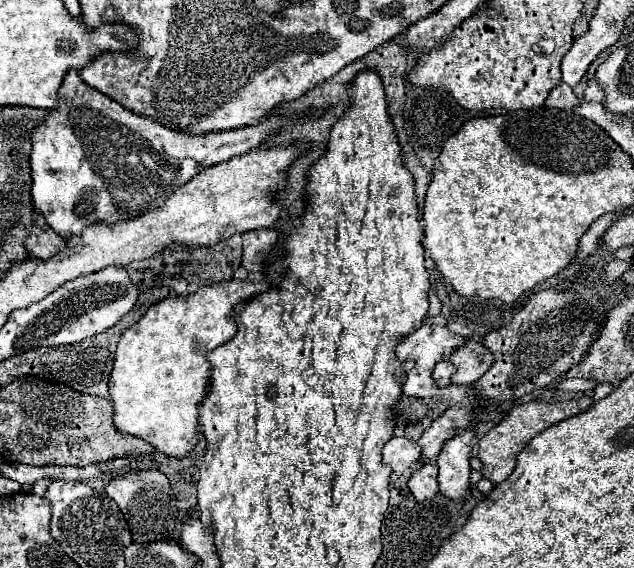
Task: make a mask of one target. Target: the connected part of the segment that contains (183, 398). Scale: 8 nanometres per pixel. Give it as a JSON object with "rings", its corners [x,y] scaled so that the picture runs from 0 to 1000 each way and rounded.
{"rings":[[[360,493],[334,504],[322,504],[297,521],[265,521],[243,539],[233,542],[233,549],[215,567],[215,574],[192,585],[180,648],[174,658],[174,697],[180,715],[180,750],[196,761],[218,768],[249,789],[252,796],[265,803],[293,803],[312,778],[312,722],[309,711],[319,708],[328,680],[326,621],[334,613],[360,602],[372,588],[372,567],[369,567],[369,539],[375,532],[385,532],[397,525],[407,514],[416,514],[423,507],[420,496],[388,496],[388,493]]]}

